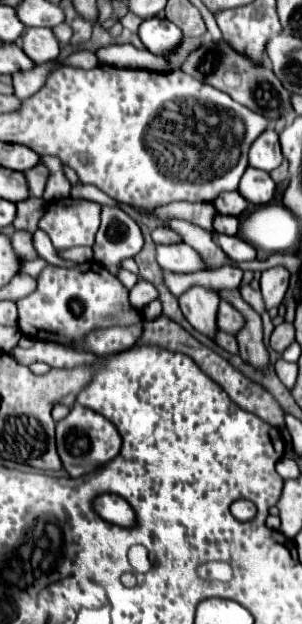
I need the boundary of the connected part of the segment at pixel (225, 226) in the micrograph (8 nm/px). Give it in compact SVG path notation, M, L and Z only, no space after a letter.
M217 215L213 227L215 227L217 233L237 235L237 231L239 231L239 219L237 217L227 217L227 215Z

